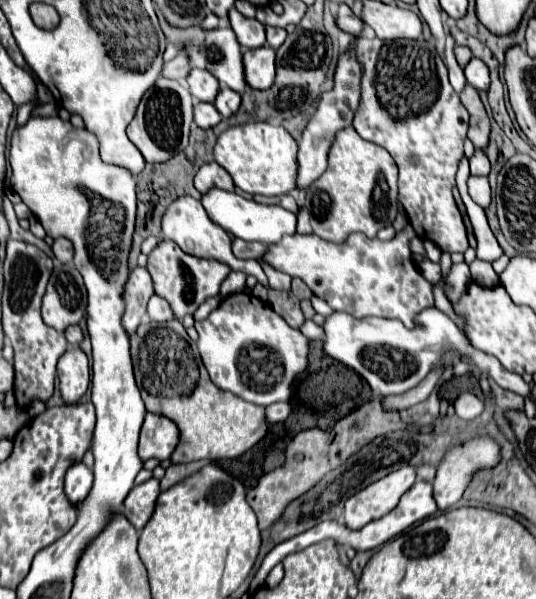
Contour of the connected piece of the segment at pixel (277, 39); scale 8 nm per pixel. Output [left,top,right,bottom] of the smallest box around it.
[265,27,287,49]

